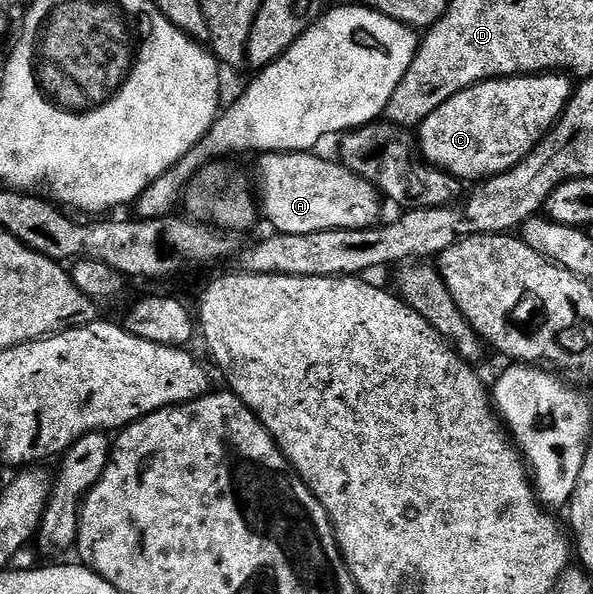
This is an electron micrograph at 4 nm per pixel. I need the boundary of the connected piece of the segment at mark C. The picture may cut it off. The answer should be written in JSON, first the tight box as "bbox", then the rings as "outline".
{"bbox":[418,73,573,181],"outline":[[[554,73],[495,78],[471,85],[443,103],[418,126],[420,156],[463,181],[479,181],[504,173],[537,143],[537,131],[531,127],[523,129],[525,125],[533,125],[531,121],[555,124],[562,117],[573,92],[570,81],[566,74]]]}

